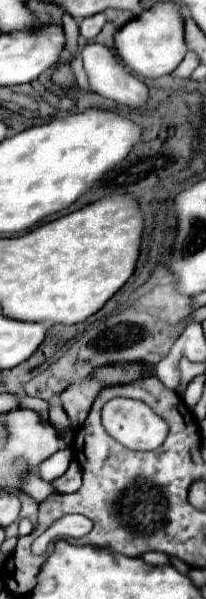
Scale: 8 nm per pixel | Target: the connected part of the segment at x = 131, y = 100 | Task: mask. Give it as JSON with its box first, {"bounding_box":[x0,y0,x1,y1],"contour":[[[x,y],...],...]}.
{"bounding_box":[82,42,146,108],"contour":[[[100,42],[86,44],[82,48],[82,60],[88,74],[88,84],[94,92],[132,108],[146,104],[146,84],[130,74],[126,66],[122,66],[122,62],[108,46]]]}

